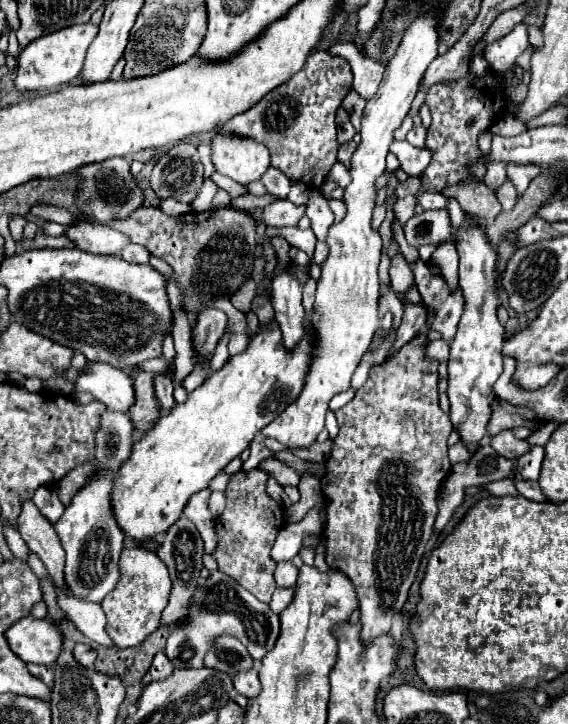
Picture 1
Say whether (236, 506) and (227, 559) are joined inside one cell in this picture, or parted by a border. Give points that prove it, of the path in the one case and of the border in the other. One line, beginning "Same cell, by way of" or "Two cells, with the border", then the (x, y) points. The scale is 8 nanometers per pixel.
Same cell, by way of (224, 557)

